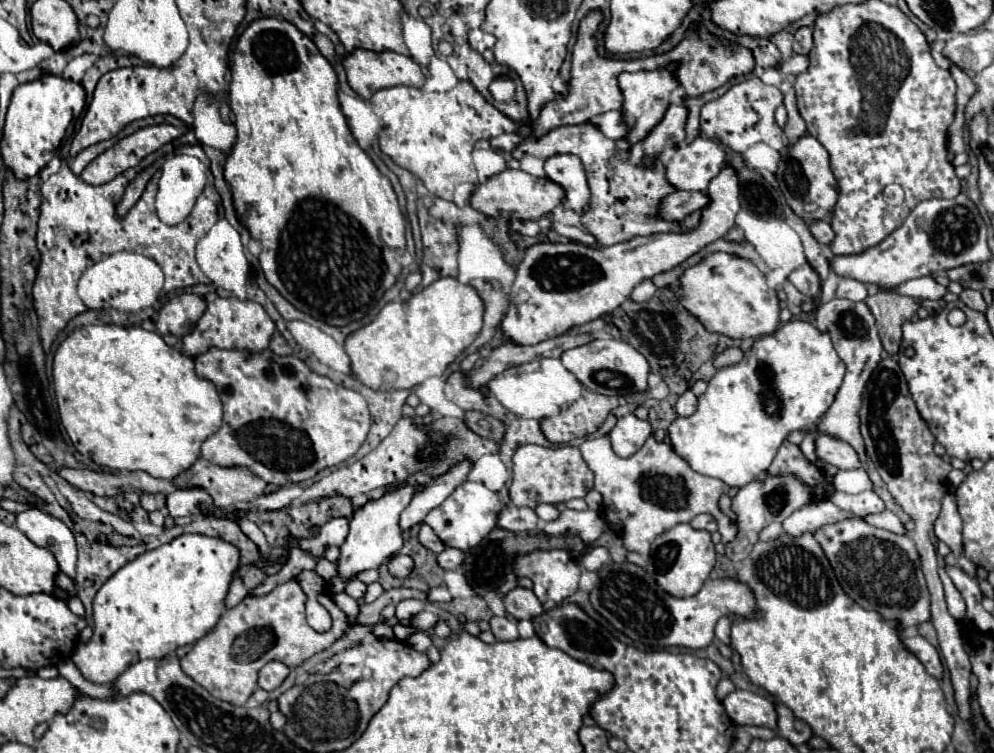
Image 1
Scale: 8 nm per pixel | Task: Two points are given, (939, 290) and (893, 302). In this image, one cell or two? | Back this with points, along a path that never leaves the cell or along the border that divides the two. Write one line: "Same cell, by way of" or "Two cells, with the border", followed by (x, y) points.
Two cells, with the border (895, 290), (897, 293), (899, 293), (899, 295), (913, 297), (913, 299), (918, 300), (941, 300), (943, 298)

